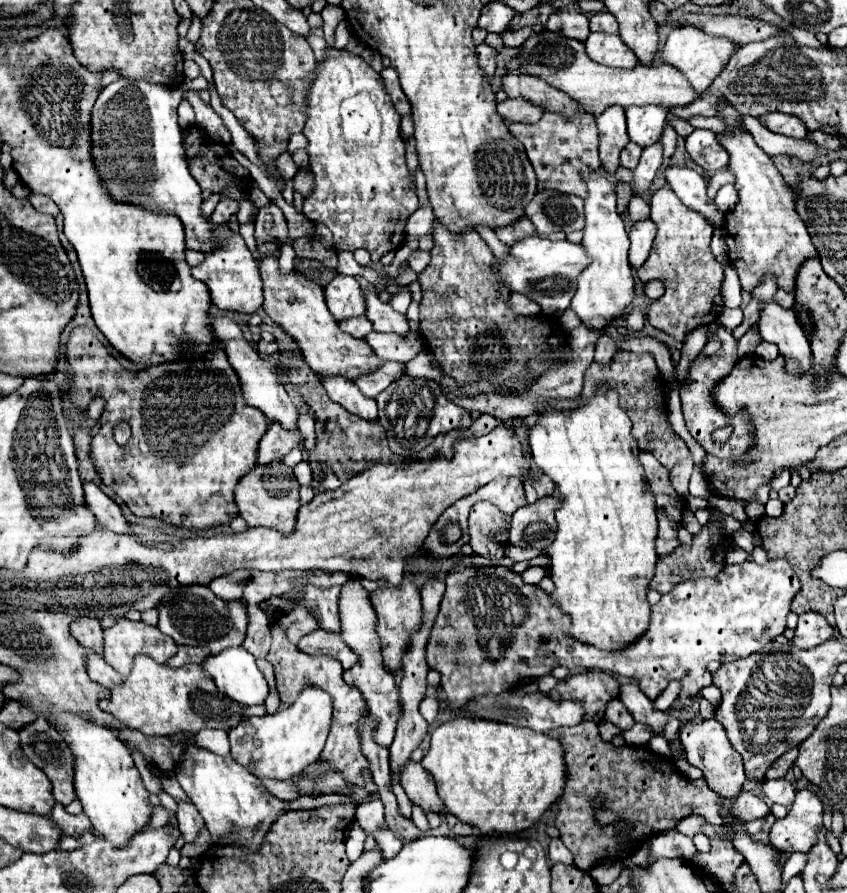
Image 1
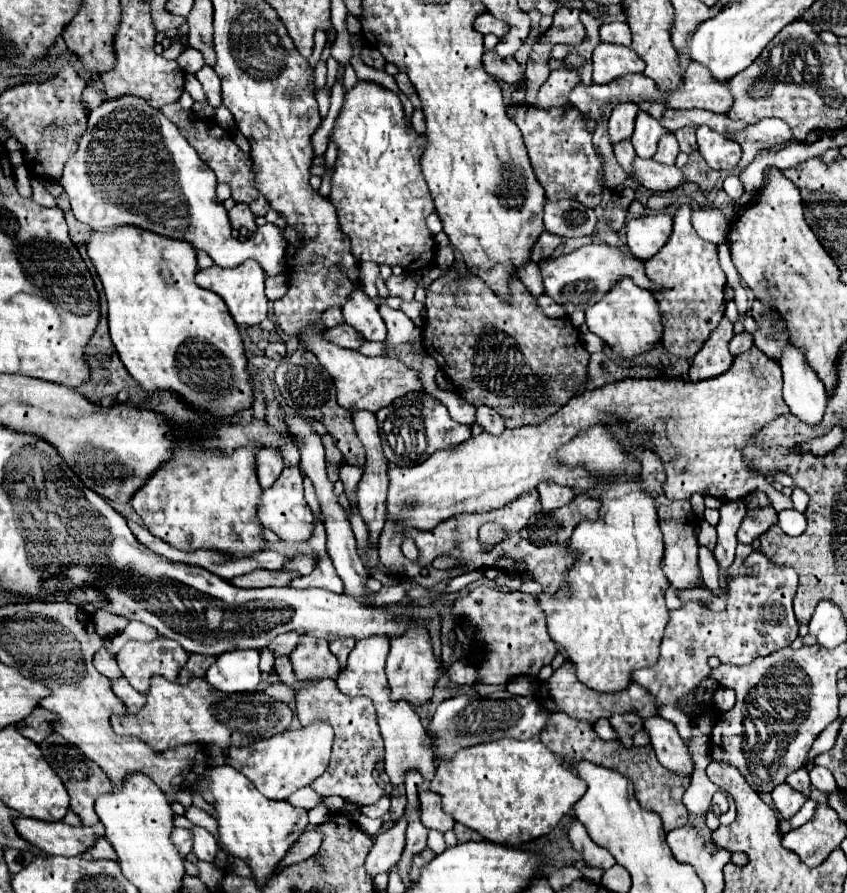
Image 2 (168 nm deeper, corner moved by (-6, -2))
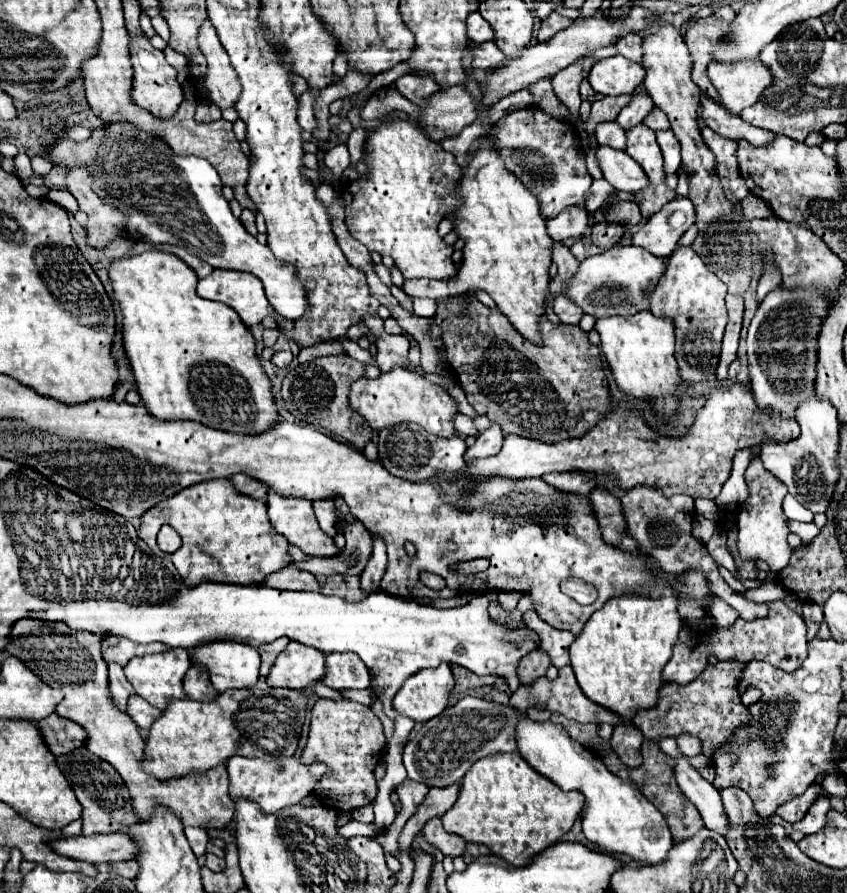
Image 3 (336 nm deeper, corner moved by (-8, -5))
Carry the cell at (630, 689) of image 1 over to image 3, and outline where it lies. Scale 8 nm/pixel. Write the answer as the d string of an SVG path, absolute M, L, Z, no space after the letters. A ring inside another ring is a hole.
M688 755L674 757L674 777L682 793L696 805L700 811L704 825L712 831L726 835L728 831L728 817L724 813L718 789L706 781L698 769L692 767Z

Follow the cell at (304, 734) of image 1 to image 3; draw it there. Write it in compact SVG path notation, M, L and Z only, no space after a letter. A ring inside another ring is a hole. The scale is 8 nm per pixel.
M234 755L226 763L228 775L230 775L230 795L232 799L248 797L256 801L266 813L276 813L282 807L290 807L300 803L304 797L308 797L316 785L316 781L326 773L324 763L312 763L304 765L296 755L292 757L272 757L272 759L260 759L260 757L240 757Z

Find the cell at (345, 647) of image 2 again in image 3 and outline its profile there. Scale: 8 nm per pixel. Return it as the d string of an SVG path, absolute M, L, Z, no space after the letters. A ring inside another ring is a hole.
M330 653L326 655L328 673L322 679L332 689L368 689L370 673L356 653Z

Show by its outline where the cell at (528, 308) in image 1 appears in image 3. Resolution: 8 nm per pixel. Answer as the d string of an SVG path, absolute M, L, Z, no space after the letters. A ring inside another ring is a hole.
M558 295L554 299L554 313L558 315L558 319L562 323L570 323L570 325L578 325L580 317L584 315L584 311L580 307L576 307L570 299L566 299L562 295Z

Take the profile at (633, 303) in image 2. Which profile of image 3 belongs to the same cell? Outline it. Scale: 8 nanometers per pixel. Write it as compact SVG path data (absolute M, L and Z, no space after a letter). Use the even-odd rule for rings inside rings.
M644 309L636 315L614 315L598 319L594 329L600 333L602 353L612 369L618 387L634 397L654 399L654 409L662 415L672 415L676 409L676 387L680 385L678 365L674 359L674 325L668 317L656 317Z

